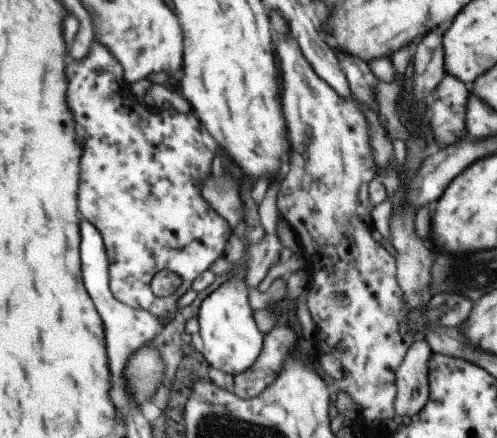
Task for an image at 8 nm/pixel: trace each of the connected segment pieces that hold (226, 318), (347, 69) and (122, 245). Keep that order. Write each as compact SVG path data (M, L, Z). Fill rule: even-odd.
M241 279L228 280L204 298L197 316L200 325L198 343L201 353L211 367L233 377L249 370L257 362L259 354L263 352L265 340L265 334L259 330L255 322L247 288L249 286Z
M337 50L337 56L339 56L339 62L341 62L345 76L349 78L353 94L359 99L360 103L367 104L369 110L371 110L371 106L375 110L375 106L377 106L373 90L375 76L367 68L367 64L363 60L359 60L359 56L353 56L353 54L341 52L341 50Z
M99 40L93 42L91 54L81 62L73 58L67 60L67 78L67 102L75 116L79 144L83 146L79 208L105 238L111 290L119 302L149 310L167 324L180 310L181 299L191 290L193 282L223 257L233 233L230 222L201 196L201 182L211 174L215 154L203 142L201 122L195 112L179 114L172 107L171 110L153 110L139 104L125 81L121 61ZM161 270L173 271L182 279L180 287L167 297L157 297L151 290L151 280Z

